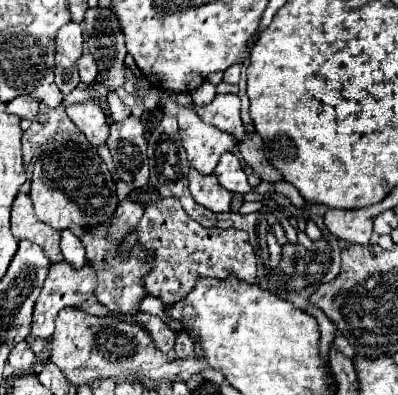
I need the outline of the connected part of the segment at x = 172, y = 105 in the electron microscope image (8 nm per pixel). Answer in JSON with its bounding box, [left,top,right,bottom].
[158,92,238,174]

